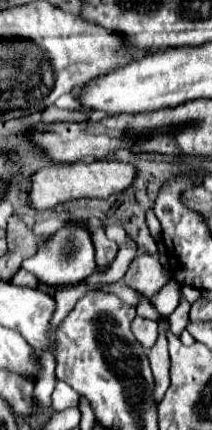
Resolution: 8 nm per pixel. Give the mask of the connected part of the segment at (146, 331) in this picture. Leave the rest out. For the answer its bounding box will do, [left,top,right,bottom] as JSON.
[133,317,157,349]

